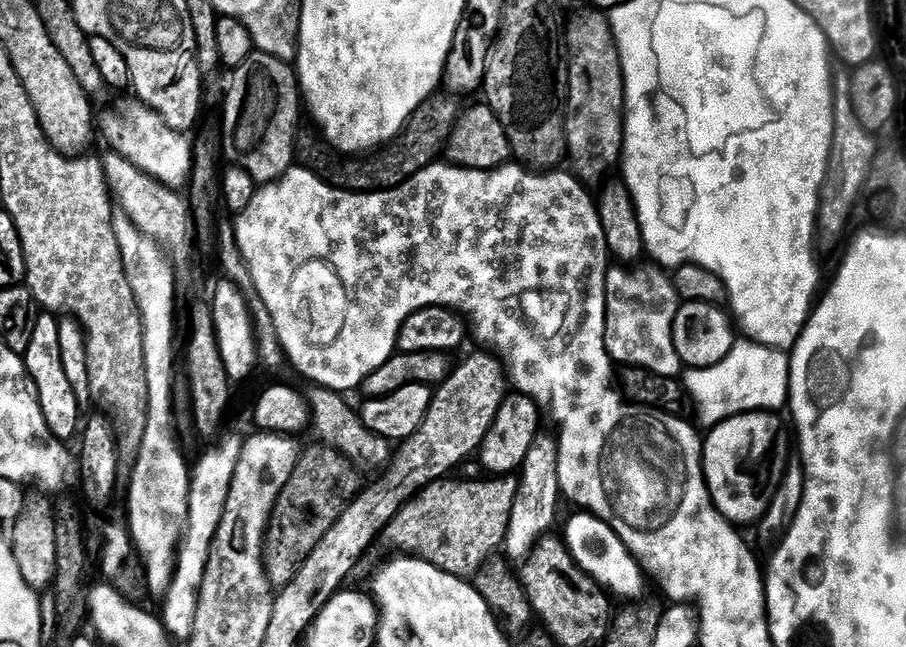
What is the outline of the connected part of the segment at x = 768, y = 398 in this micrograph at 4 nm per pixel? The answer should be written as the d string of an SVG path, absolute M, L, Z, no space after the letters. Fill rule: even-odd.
M747 338L737 339L730 354L726 354L722 362L709 368L693 368L683 373L682 387L687 399L692 399L692 404L696 407L695 423L701 429L711 430L724 420L741 416L743 412L779 413L779 408L788 404L791 365L787 351Z

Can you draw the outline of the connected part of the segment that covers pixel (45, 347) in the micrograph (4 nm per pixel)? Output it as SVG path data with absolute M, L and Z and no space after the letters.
M44 310L36 317L36 325L34 326L34 334L30 334L30 346L22 355L24 365L28 368L28 376L32 380L32 384L36 387L36 397L42 406L42 414L46 418L46 426L52 431L55 439L66 442L67 439L77 435L78 429L81 427L82 420L79 420L80 408L82 402L74 394L74 386L70 386L70 378L66 378L66 369L62 366L62 350L58 346L58 320L51 311Z

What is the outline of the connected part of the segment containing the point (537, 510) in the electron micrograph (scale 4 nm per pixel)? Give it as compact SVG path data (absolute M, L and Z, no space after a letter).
M541 434L534 438L530 446L530 454L526 454L524 463L519 469L518 479L520 485L514 498L508 534L503 542L503 547L508 548L507 555L516 562L523 561L535 547L536 541L551 529L548 527L556 520L556 507L560 502L562 503L558 482L558 440L555 435Z

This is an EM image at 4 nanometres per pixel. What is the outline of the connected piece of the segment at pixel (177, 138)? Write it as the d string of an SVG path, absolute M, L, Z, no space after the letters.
M139 99L136 100L122 101L116 112L104 112L101 116L99 113L99 131L108 135L108 144L112 147L109 149L115 155L124 156L135 168L141 168L148 176L153 176L159 184L164 184L167 188L183 189L192 175L192 145L189 137L172 129L156 113L155 108Z

